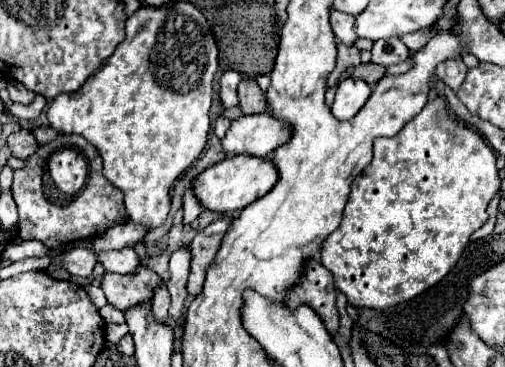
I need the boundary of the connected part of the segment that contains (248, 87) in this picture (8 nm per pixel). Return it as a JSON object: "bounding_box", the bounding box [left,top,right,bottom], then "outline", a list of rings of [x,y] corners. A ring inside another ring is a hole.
{"bounding_box":[238,80,266,114],"outline":[[[242,80],[238,86],[238,108],[242,114],[262,114],[266,110],[266,96],[254,80]]]}

